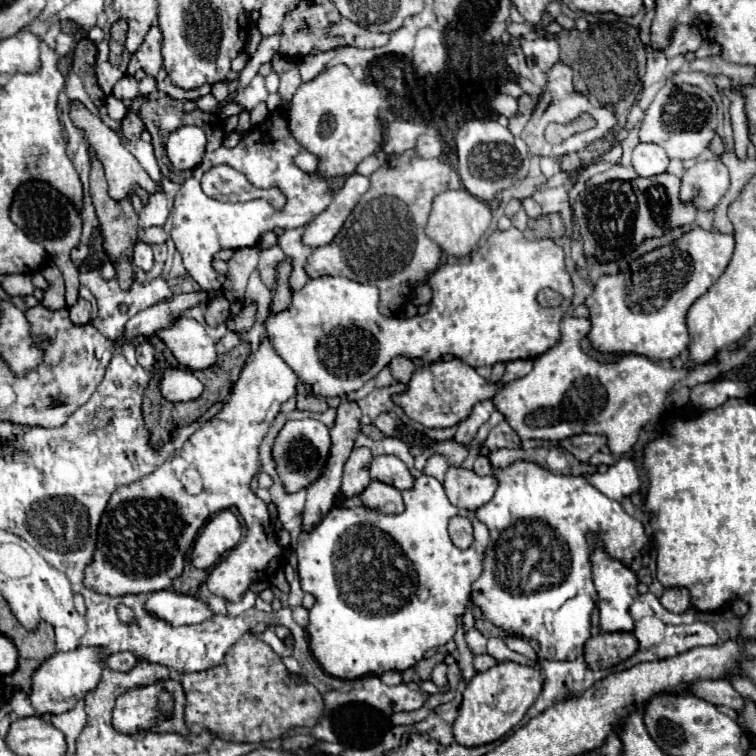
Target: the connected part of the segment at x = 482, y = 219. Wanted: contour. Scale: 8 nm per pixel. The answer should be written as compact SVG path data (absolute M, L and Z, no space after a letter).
M464 188L446 190L446 192L438 194L432 202L432 212L430 212L430 218L428 218L426 234L446 254L456 256L456 258L464 258L478 246L478 240L484 236L490 222L492 222L492 212L490 212L490 206L486 202L474 198Z

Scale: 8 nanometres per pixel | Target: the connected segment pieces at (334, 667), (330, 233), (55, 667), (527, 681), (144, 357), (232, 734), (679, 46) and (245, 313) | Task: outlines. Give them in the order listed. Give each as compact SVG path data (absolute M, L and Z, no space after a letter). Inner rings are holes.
M422 474L420 478L414 480L414 486L409 490L401 492L402 498L405 504L405 510L402 514L394 514L394 516L388 516L388 514L380 514L376 510L370 510L366 506L360 506L360 508L332 508L324 520L320 522L320 526L316 526L310 534L308 532L302 532L300 538L298 538L298 546L296 546L296 554L298 554L298 576L300 576L300 584L302 584L302 590L312 594L316 598L316 604L312 606L310 610L310 624L306 628L308 632L308 638L310 638L310 648L312 648L312 654L316 656L316 660L320 662L320 666L336 676L336 678L344 678L344 680L354 680L356 676L366 676L366 674L376 674L380 676L382 672L388 672L388 670L396 670L396 672L404 672L406 668L414 666L416 662L420 662L426 654L426 650L430 648L438 648L438 646L444 646L446 642L450 642L456 634L456 620L458 616L464 614L464 608L470 600L470 586L478 580L480 572L482 572L482 556L484 556L484 548L488 544L488 528L476 518L474 512L468 512L468 510L460 510L456 506L452 506L444 494L444 488L442 484L432 478L432 476L426 476ZM452 516L466 516L470 518L472 526L474 526L474 544L468 548L468 550L460 550L456 548L452 542L450 542L450 536L448 536L448 520Z
M352 174L348 178L348 182L344 184L344 188L332 198L330 206L308 224L304 238L302 238L304 244L308 244L312 248L330 244L334 240L334 236L338 234L338 230L342 228L348 214L352 212L352 208L358 204L360 196L368 190L368 186L370 186L368 178Z
M76 648L70 652L58 652L50 656L32 676L32 692L30 702L38 714L62 714L70 710L78 700L86 696L86 692L94 690L100 682L102 674L102 658L98 648Z
M498 662L494 668L486 672L476 672L474 678L468 682L466 690L462 692L458 716L452 724L456 742L474 748L500 740L522 720L522 716L536 702L540 692L542 692L540 672L532 666Z
M142 342L136 346L136 358L138 358L138 364L144 368L144 370L150 370L152 364L154 364L154 348L148 344L148 342Z
M246 632L224 656L222 664L204 672L176 676L186 692L186 720L190 726L232 742L268 742L282 738L296 726L312 728L320 722L324 700L308 682L290 678L280 656L258 636Z
M678 24L674 30L672 30L672 36L670 36L670 44L662 50L662 54L666 58L674 58L678 54L686 54L686 52L696 52L702 44L702 34L694 28L694 26L688 26L688 24Z
M244 304L240 308L240 312L232 314L228 320L226 320L226 326L228 330L234 330L238 334L244 334L248 330L252 330L256 324L256 304Z

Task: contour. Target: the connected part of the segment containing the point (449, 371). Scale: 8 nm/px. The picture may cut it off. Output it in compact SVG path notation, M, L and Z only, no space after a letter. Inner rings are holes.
M454 358L450 362L434 362L426 368L420 368L414 372L408 392L402 396L394 396L394 400L404 408L410 420L420 422L426 428L450 428L462 420L466 420L472 414L472 408L478 402L492 400L500 392L502 384L488 382L482 376L476 374L476 370L462 360Z

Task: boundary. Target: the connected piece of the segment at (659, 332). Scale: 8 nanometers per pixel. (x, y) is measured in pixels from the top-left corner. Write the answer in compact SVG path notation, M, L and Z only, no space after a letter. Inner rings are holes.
M694 228L670 244L654 248L644 256L638 256L628 266L626 272L600 276L594 286L594 292L584 302L590 310L592 328L588 332L588 340L592 348L602 354L642 354L650 360L678 358L690 344L690 334L686 326L686 316L690 306L702 294L706 294L706 290L722 276L732 254L734 254L732 234L724 234L720 230Z

